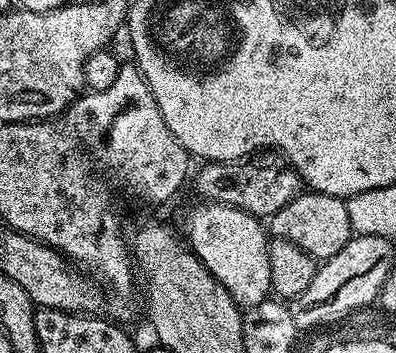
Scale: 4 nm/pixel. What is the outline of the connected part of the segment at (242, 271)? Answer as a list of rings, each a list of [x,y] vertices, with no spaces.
[[[209,201],[199,202],[199,207],[190,215],[190,235],[188,234],[188,246],[193,251],[212,277],[228,289],[228,293],[239,307],[255,307],[257,303],[263,303],[271,294],[270,282],[272,281],[272,269],[268,269],[268,249],[270,239],[267,228],[259,216],[249,212],[241,211],[235,207],[229,207],[227,203],[211,203]]]

